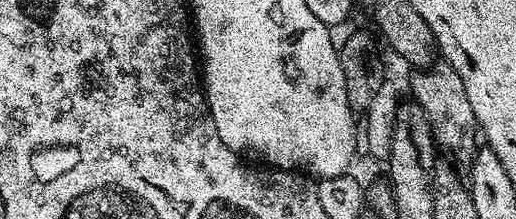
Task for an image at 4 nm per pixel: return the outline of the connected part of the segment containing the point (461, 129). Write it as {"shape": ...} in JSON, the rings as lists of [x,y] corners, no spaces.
{"shape":[[[444,61],[438,62],[432,69],[418,70],[414,75],[417,76],[409,83],[410,89],[413,90],[411,97],[414,102],[420,104],[423,113],[427,113],[438,148],[442,152],[446,151],[450,155],[446,156],[458,168],[472,167],[473,158],[479,150],[479,128],[475,109],[471,109],[471,100],[467,98],[463,77],[459,77],[459,73],[455,73],[455,69]]]}

